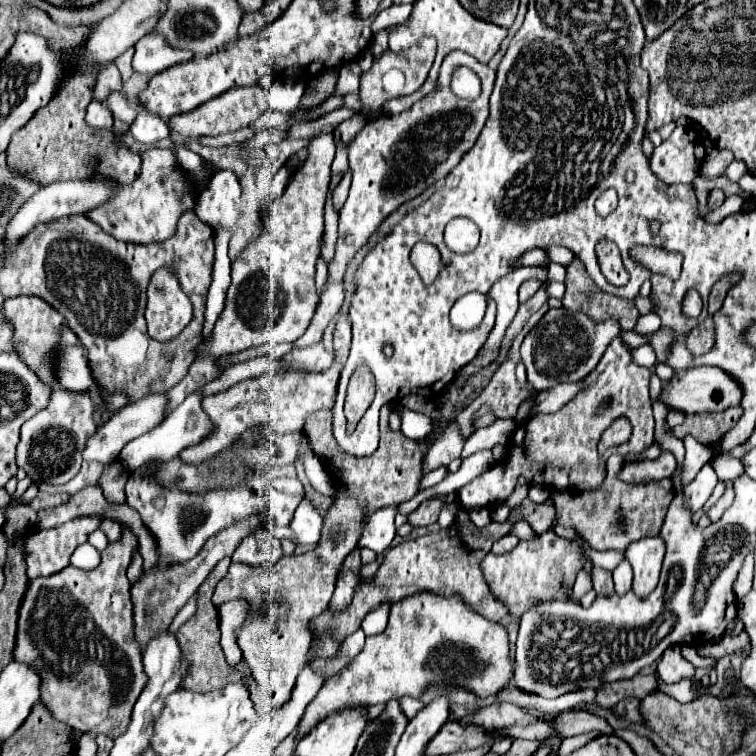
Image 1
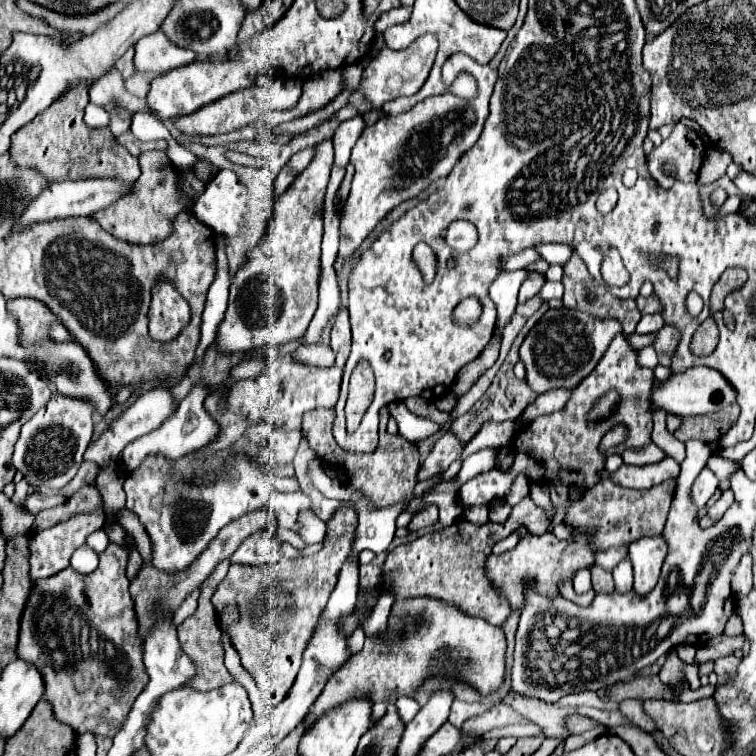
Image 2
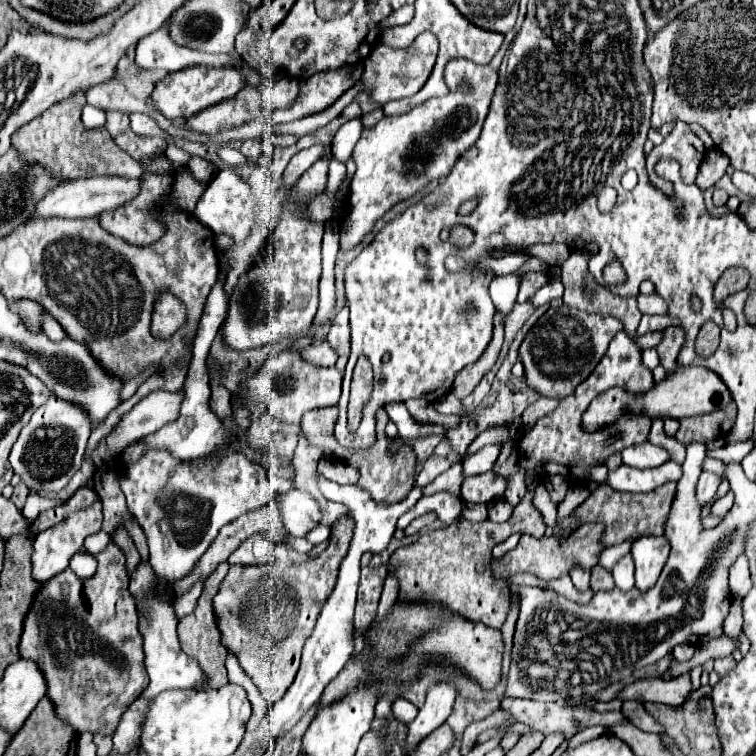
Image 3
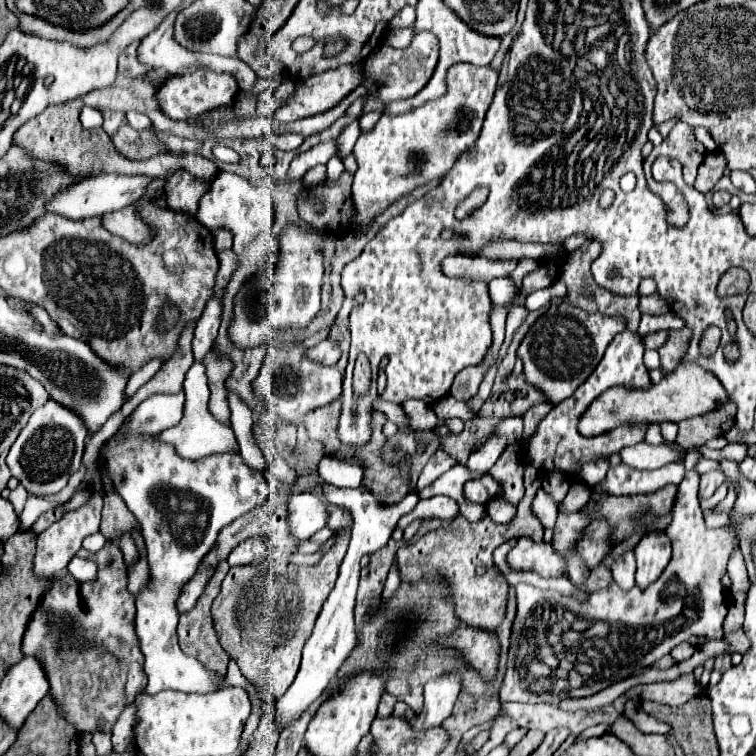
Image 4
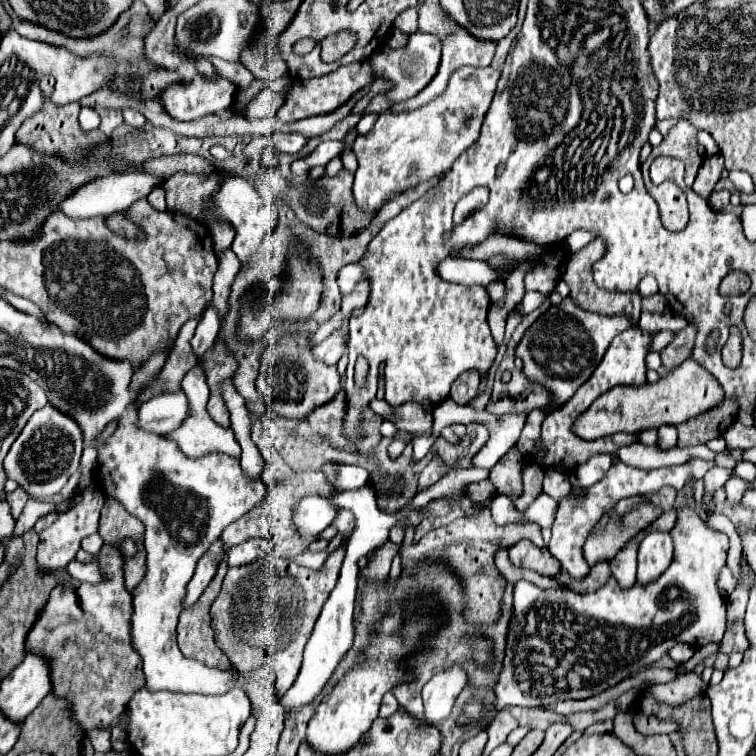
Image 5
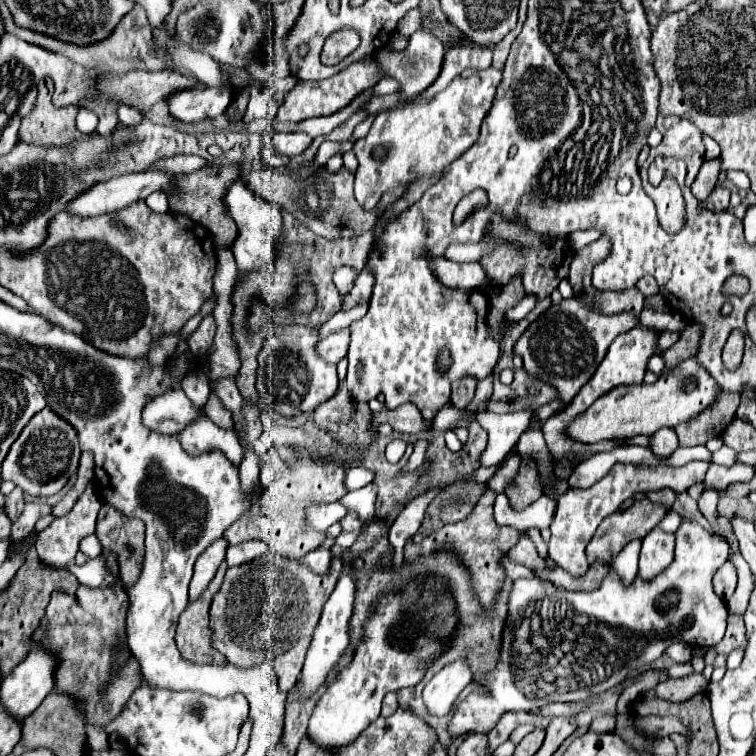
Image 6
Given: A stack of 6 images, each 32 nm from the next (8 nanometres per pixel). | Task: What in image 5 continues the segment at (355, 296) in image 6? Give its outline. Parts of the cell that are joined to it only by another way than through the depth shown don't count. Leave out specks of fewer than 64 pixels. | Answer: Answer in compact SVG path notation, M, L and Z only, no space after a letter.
M367 281L359 283L354 291L348 296L344 296L342 300L342 312L348 314L350 310L354 310L356 306L365 306L369 296L369 284Z

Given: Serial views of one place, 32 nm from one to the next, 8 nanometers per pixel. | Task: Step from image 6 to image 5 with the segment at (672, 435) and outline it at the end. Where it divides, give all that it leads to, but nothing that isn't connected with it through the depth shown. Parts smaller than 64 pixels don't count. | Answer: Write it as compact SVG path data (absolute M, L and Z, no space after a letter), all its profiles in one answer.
M662 426L658 430L658 440L656 440L656 446L662 448L662 450L670 450L670 448L676 448L676 428L674 426Z

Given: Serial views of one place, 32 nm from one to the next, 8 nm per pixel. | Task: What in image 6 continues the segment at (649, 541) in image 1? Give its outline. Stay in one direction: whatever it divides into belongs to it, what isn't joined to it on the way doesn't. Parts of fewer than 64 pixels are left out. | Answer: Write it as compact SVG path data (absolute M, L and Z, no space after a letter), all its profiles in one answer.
M662 528L652 530L642 540L642 552L640 552L640 570L638 574L644 580L654 578L660 574L668 564L674 560L674 534L664 532Z

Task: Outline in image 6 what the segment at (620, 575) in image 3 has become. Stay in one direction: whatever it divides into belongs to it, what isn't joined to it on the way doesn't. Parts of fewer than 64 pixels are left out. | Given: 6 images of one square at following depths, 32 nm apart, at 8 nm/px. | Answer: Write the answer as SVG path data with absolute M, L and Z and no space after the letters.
M632 540L610 564L616 566L616 572L620 574L620 578L624 578L624 582L632 582L632 578L638 572L638 554L640 554L640 540Z

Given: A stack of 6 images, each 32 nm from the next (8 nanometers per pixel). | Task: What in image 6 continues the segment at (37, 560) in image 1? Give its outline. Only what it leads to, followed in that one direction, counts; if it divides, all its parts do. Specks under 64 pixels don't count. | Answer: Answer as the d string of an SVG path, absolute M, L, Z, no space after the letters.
M88 486L84 492L88 496L80 498L80 502L76 502L76 506L64 518L56 518L46 530L40 532L40 540L36 540L40 560L48 562L48 566L68 566L78 554L80 540L94 534L102 500L94 494L92 486Z

